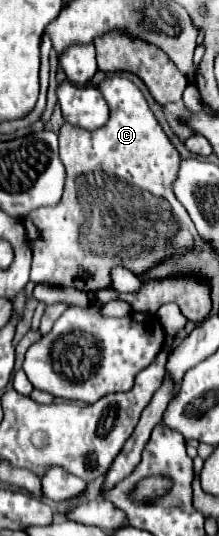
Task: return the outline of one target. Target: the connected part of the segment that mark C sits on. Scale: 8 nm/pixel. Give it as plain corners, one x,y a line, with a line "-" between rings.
123,76
107,78
101,82
99,90
109,102
109,122
93,132
77,126
61,128
59,154
67,170
63,196
59,204
37,208
25,218
33,250
31,282
35,284
73,286
87,292
109,288
113,266
123,266
133,274
143,274
159,260
177,252
187,252
193,242
199,242
193,220
173,194
173,182
181,158
149,110
141,90

